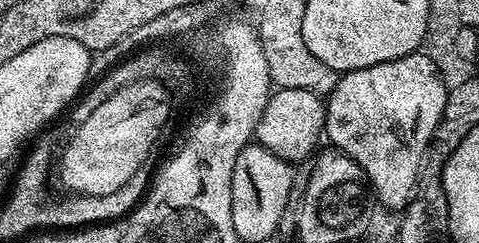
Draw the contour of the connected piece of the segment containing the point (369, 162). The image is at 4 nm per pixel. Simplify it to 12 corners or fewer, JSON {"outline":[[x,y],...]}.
{"outline":[[421,51],[337,80],[324,128],[375,200],[414,196],[449,90]]}

